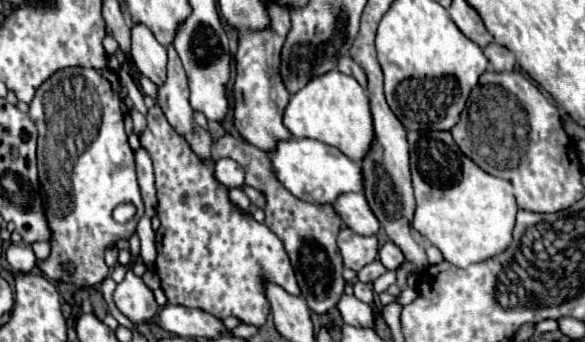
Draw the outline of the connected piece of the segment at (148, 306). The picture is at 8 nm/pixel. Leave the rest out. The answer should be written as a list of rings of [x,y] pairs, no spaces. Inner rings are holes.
[[[128,270],[124,280],[116,286],[114,302],[118,310],[134,324],[144,324],[158,314],[158,304],[152,290],[132,270]]]

